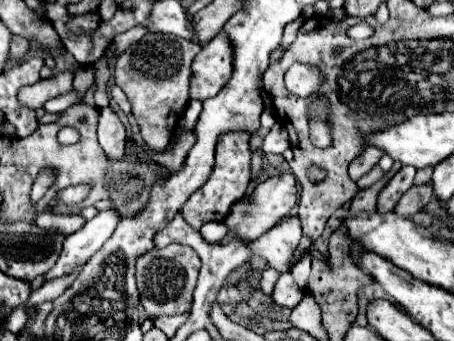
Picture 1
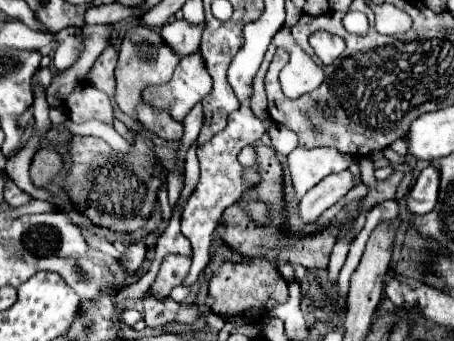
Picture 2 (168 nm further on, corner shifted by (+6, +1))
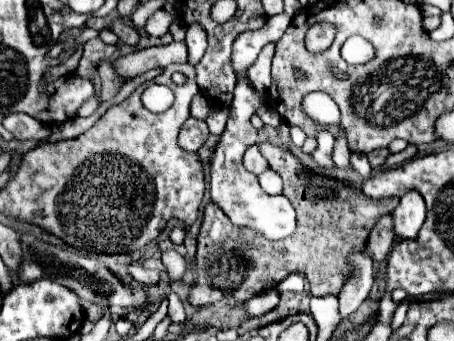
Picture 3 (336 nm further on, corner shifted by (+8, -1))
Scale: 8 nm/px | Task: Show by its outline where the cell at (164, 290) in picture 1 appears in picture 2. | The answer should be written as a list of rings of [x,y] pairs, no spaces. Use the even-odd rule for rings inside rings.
[[[180,254],[164,256],[164,260],[160,264],[160,270],[158,270],[158,276],[156,276],[154,284],[150,286],[150,294],[154,298],[160,298],[160,300],[168,298],[172,288],[182,284],[184,278],[188,276],[190,264],[192,264],[190,256],[180,256]]]

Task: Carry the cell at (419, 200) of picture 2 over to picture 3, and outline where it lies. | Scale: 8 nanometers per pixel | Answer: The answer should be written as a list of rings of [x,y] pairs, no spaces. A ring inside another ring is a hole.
[[[406,192],[400,198],[400,204],[392,212],[394,220],[394,240],[414,240],[424,224],[426,206],[418,192]]]

